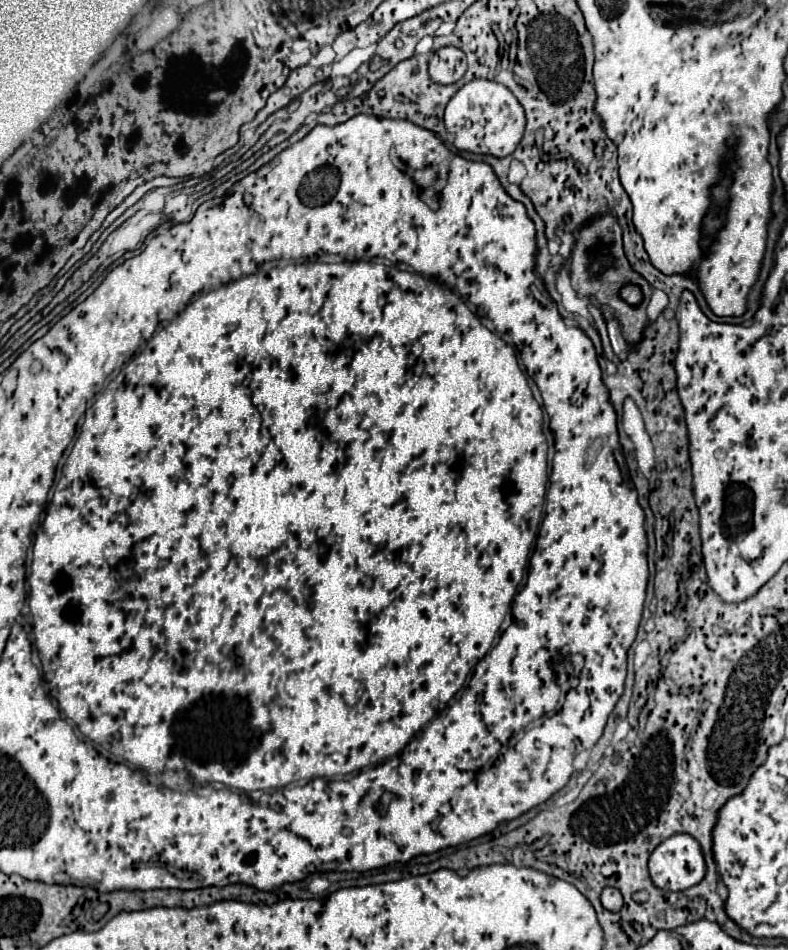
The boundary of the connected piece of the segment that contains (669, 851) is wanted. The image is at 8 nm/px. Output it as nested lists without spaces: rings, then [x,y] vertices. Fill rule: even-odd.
[[[685,833],[659,843],[649,857],[649,875],[663,891],[683,891],[705,875],[705,859],[699,843]]]

